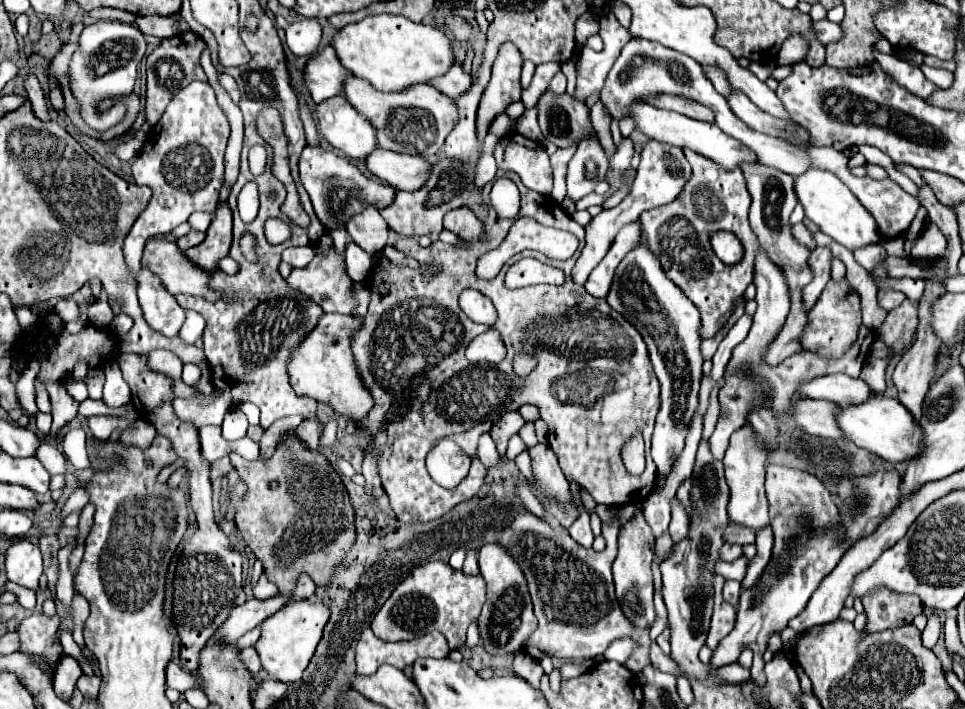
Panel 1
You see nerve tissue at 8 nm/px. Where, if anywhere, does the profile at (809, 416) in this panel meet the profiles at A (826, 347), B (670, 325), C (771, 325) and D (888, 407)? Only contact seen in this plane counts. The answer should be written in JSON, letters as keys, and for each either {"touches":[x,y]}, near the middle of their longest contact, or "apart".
{"A":"apart","B":"apart","C":{"touches":[791,404]},"D":{"touches":[836,422]}}

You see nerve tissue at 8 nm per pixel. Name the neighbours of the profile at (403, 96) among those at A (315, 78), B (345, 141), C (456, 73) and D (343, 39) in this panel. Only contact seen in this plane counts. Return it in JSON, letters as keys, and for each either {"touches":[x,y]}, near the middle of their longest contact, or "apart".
{"A":{"touches":[343,83]},"B":{"touches":[363,116]},"C":{"touches":[439,91]},"D":{"touches":[388,90]}}

